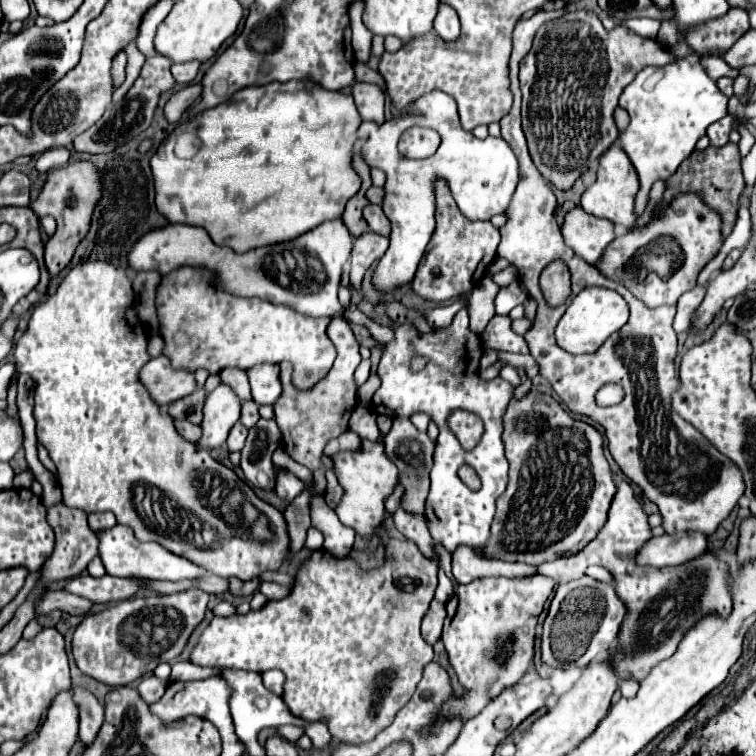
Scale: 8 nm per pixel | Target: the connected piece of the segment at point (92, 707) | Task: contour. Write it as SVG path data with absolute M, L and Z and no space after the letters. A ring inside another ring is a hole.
M74 687L74 701L80 705L80 741L88 747L102 727L104 707L90 691L82 687Z

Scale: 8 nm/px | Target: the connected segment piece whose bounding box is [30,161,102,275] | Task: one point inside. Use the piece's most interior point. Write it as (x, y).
(69, 195)

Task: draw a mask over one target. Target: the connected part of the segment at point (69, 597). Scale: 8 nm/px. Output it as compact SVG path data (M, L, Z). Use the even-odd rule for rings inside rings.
M46 591L46 595L38 603L38 613L48 613L52 609L60 609L70 615L86 615L94 607L92 601L86 601L78 595L66 591Z

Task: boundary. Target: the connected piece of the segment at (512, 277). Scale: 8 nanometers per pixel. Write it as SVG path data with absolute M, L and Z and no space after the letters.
M508 265L506 269L502 269L502 271L494 273L494 275L492 275L492 279L494 279L500 287L506 287L506 285L510 285L512 281L516 281L516 279L518 279L518 273L516 273L514 265Z

